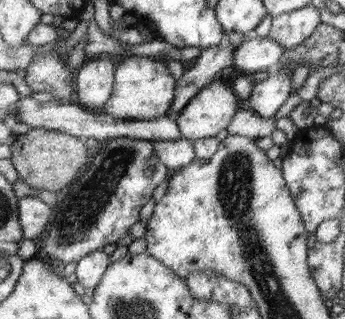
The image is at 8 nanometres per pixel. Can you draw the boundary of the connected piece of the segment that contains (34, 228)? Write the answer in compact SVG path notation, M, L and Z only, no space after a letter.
M24 197L19 202L20 226L24 229L24 238L38 238L46 232L53 214L53 206L46 205L37 197Z

